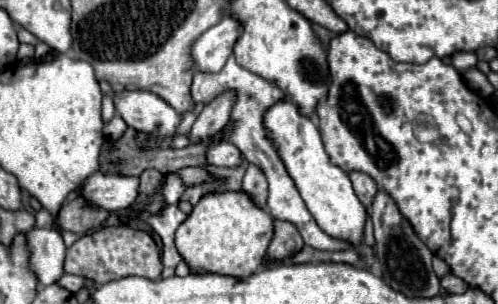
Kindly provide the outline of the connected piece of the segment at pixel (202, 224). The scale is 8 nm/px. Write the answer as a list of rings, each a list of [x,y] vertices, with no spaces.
[[[222,191],[222,193],[206,193],[188,215],[188,219],[176,231],[176,247],[182,259],[190,265],[190,271],[210,271],[230,277],[250,277],[262,263],[274,235],[274,219],[262,207],[254,203],[254,199],[244,191]]]

